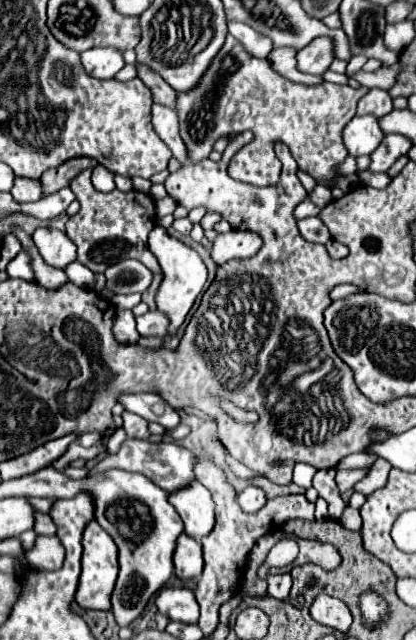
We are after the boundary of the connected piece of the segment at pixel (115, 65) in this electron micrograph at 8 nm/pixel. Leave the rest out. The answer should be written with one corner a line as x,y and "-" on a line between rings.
93,48
81,52
81,60
85,72
97,80
109,80
125,66
121,52
115,52
115,48

